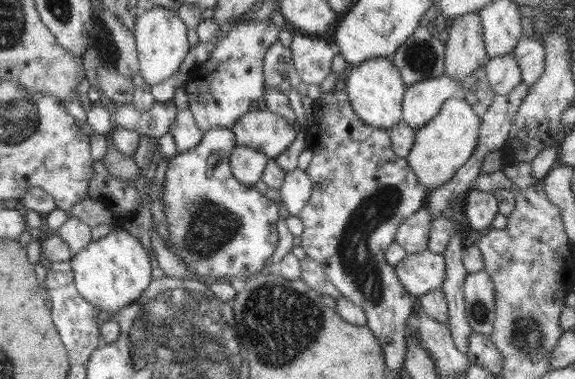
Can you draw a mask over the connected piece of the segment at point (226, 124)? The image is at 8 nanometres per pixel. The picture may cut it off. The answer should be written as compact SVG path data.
M246 19L235 24L232 31L218 41L211 57L195 69L184 87L190 112L204 132L223 128L230 130L235 122L249 111L251 103L262 98L265 82L263 59L269 47L279 41L280 28L271 19L253 21Z

